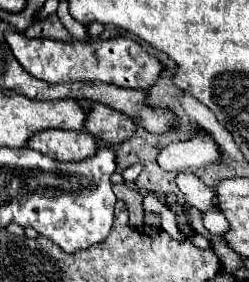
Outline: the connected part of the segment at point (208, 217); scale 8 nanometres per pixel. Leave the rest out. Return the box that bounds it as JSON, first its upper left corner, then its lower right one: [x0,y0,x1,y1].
[203,212,229,238]

